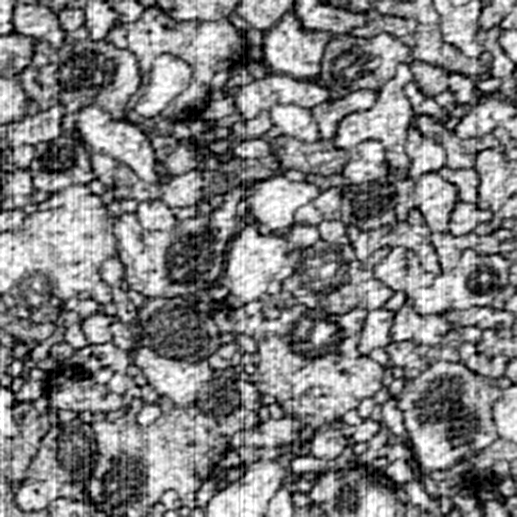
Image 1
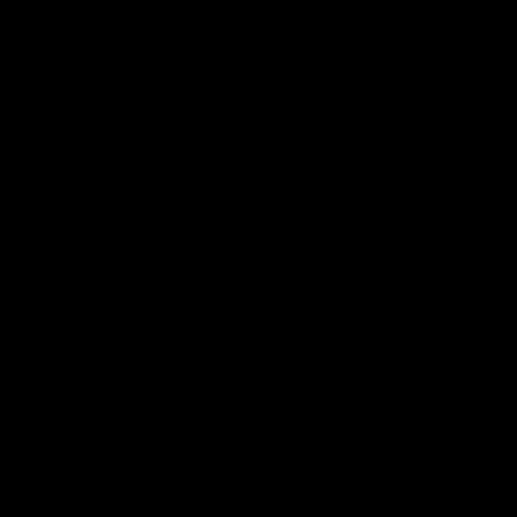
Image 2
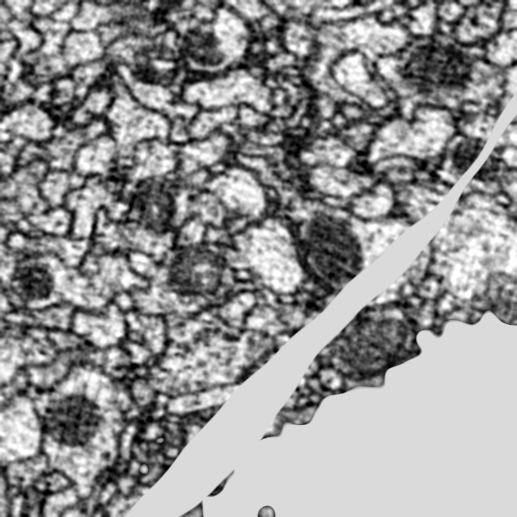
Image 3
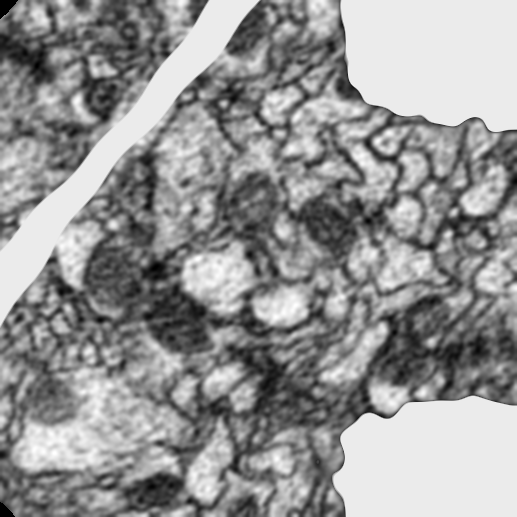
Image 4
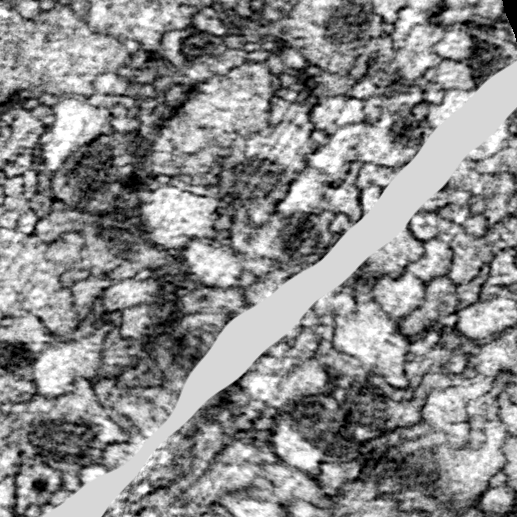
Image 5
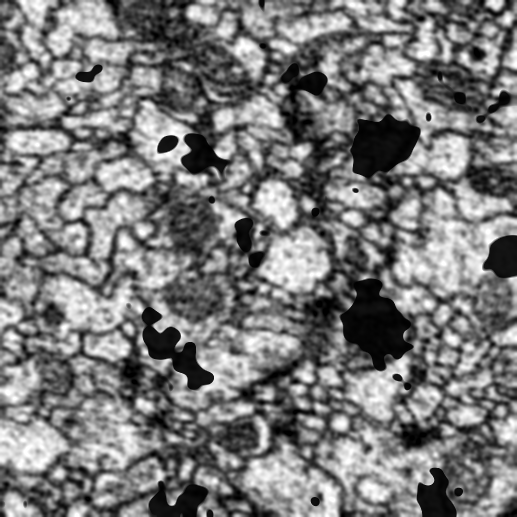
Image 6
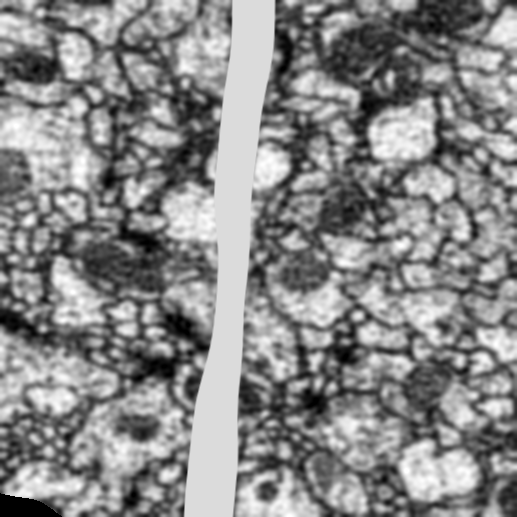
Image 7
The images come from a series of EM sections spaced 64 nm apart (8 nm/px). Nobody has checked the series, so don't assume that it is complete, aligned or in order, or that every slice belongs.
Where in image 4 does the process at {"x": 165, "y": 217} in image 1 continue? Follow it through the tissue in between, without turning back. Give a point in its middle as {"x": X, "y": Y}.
{"x": 183, "y": 395}

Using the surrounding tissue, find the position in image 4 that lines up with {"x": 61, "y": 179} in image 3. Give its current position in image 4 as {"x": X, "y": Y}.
{"x": 416, "y": 179}

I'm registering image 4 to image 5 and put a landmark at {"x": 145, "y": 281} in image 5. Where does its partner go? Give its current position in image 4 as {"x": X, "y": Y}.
{"x": 232, "y": 359}

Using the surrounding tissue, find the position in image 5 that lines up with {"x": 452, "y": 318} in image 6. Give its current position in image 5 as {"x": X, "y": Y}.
{"x": 17, "y": 222}

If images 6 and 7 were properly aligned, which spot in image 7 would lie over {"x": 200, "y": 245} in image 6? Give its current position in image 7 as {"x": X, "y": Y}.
{"x": 325, "y": 224}

